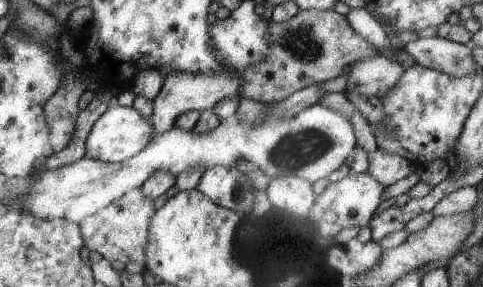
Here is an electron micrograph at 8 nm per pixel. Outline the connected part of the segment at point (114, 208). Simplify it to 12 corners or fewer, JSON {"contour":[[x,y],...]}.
{"contour":[[139,187],[78,222],[83,244],[144,264],[153,200]]}

